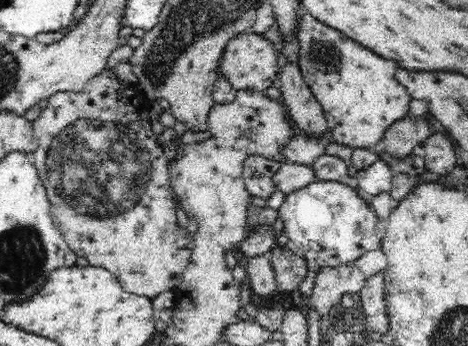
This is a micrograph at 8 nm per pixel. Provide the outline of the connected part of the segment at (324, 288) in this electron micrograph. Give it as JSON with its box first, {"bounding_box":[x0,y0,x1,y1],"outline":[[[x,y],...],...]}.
{"bounding_box":[311,264,367,314],"outline":[[[354,264],[326,267],[316,275],[311,294],[311,304],[320,314],[328,314],[344,294],[358,292],[367,277]]]}

